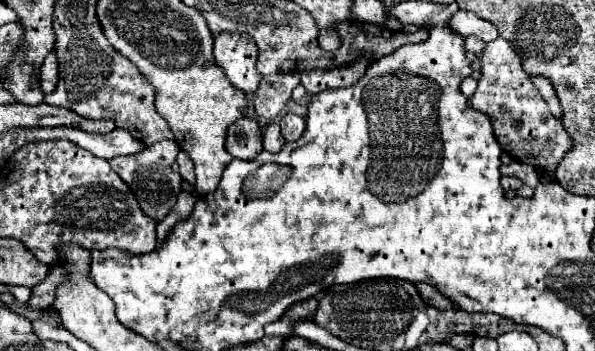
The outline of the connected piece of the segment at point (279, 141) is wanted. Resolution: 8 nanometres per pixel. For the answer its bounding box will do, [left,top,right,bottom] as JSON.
[262,123,286,153]

